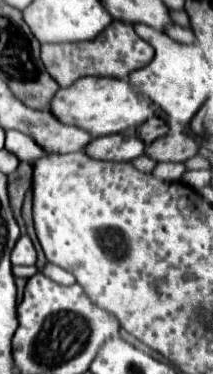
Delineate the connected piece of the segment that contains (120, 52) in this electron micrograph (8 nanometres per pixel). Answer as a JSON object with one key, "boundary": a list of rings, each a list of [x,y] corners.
{"boundary":[[[113,20],[99,36],[87,42],[71,42],[71,44],[43,44],[41,60],[51,78],[67,88],[75,80],[83,76],[109,76],[109,78],[127,78],[133,70],[147,66],[153,60],[153,48],[143,38],[139,38],[133,26]]]}

